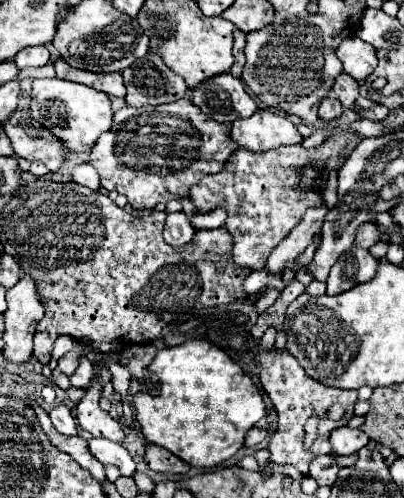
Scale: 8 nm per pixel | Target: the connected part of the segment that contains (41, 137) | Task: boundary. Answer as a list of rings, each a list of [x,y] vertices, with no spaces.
[[[15,110],[9,116],[9,122],[3,122],[3,128],[15,154],[21,158],[41,160],[51,172],[57,172],[61,162],[67,158],[61,142],[35,122],[29,110]]]

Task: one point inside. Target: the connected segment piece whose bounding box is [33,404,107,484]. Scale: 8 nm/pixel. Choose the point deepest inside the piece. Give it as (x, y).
(75, 445)

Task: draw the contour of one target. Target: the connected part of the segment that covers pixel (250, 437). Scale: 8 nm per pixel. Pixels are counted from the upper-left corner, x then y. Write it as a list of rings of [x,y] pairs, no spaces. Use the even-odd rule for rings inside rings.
[[[251,428],[249,434],[247,434],[247,440],[245,440],[245,446],[255,446],[259,444],[261,440],[265,440],[271,432],[267,428]]]

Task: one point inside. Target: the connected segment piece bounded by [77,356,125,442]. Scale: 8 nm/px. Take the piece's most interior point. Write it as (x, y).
(91, 417)

